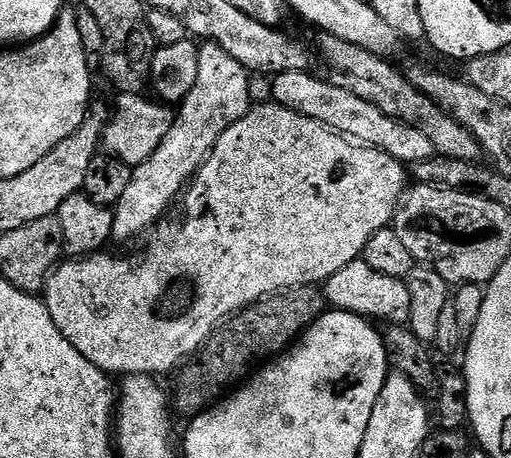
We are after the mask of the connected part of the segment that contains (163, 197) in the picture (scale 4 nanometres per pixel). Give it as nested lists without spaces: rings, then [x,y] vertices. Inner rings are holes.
[[[206,41],[199,46],[198,49],[198,76],[196,77],[196,85],[192,85],[192,93],[188,93],[188,97],[183,99],[180,106],[176,111],[176,118],[171,122],[170,132],[164,137],[162,144],[156,149],[156,153],[152,153],[152,157],[148,157],[144,162],[137,164],[134,167],[134,176],[132,181],[128,181],[128,189],[124,189],[124,197],[120,197],[120,201],[113,208],[114,212],[114,239],[120,241],[120,239],[134,239],[137,235],[145,236],[147,232],[151,230],[171,210],[170,206],[175,206],[176,200],[185,192],[189,182],[198,173],[199,167],[205,159],[210,156],[210,150],[216,145],[216,141],[221,135],[229,129],[236,121],[240,121],[240,117],[244,117],[250,111],[252,106],[252,100],[250,100],[250,79],[245,67],[241,67],[239,63],[235,61],[228,53],[224,53],[224,49],[220,49],[218,44],[213,41]]]

